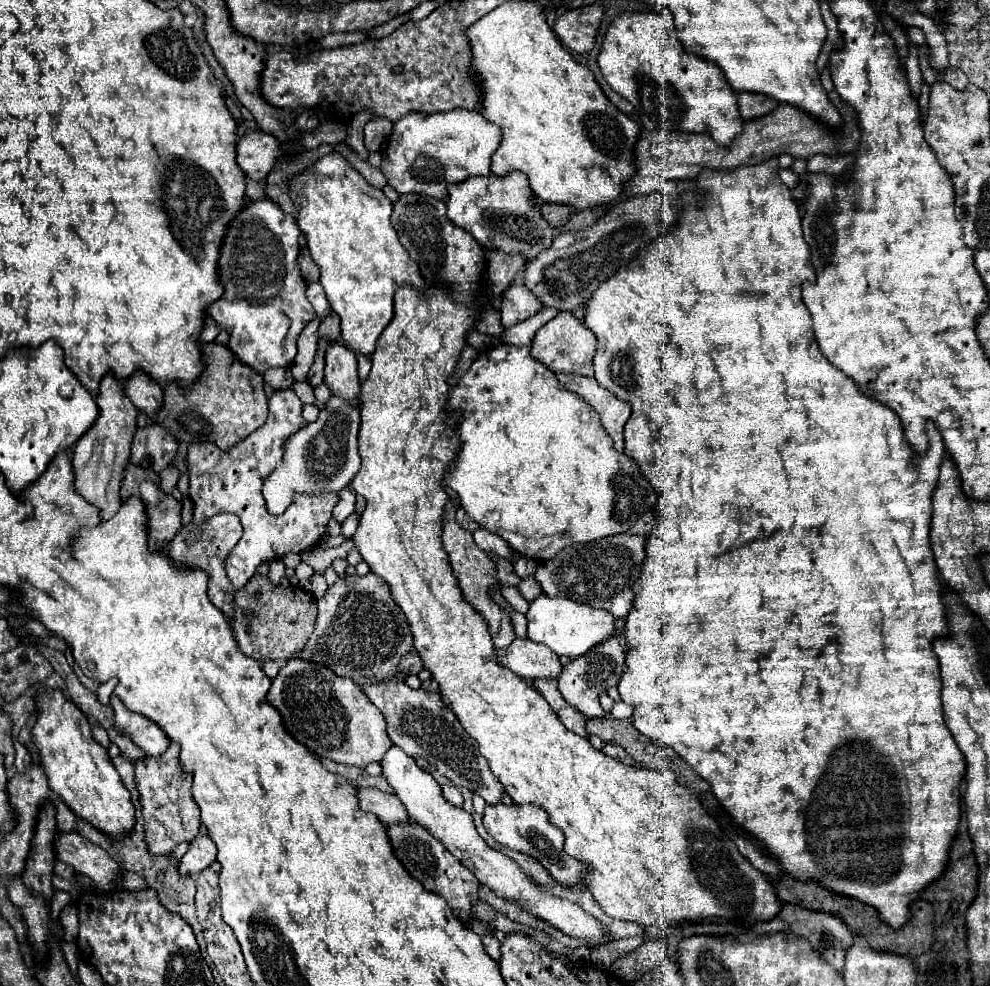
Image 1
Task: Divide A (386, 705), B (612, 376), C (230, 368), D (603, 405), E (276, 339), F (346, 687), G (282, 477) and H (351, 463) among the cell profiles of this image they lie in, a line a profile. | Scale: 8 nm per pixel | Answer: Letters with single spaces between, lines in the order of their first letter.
A
B
C
D
E
F
G H

